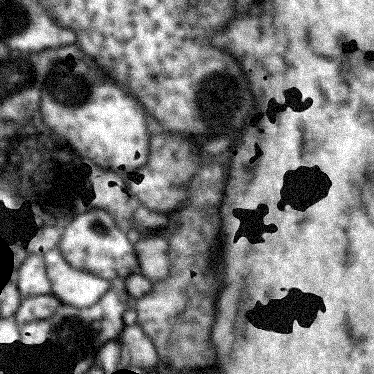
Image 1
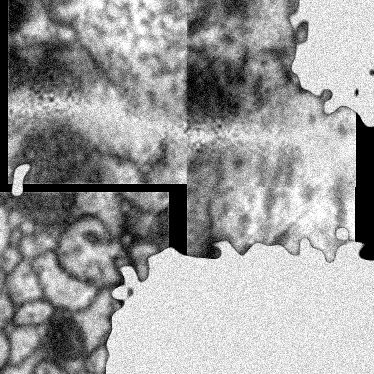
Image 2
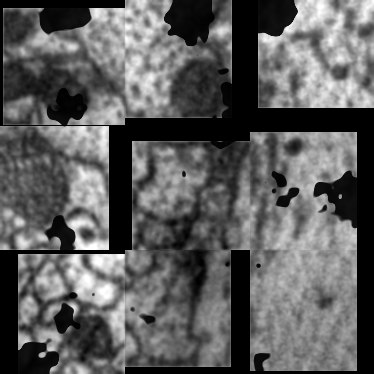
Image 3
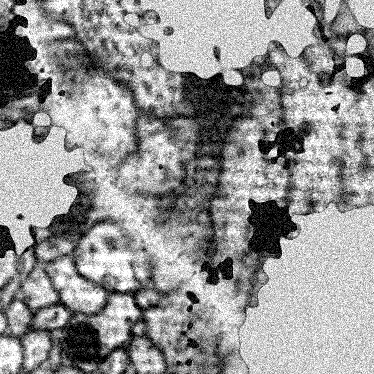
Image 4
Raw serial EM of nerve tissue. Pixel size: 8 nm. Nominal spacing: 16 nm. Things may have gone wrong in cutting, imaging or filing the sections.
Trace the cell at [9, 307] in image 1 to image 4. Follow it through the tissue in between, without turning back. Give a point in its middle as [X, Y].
[19, 318]

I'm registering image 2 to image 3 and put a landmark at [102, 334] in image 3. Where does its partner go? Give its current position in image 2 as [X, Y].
[76, 336]

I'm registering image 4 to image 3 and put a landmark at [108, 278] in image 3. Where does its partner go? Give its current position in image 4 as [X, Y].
[96, 284]

